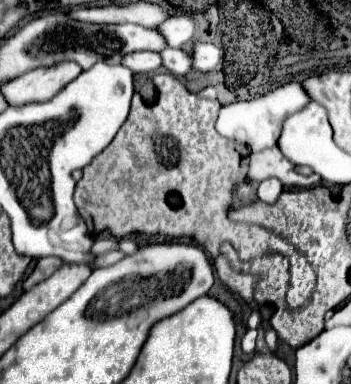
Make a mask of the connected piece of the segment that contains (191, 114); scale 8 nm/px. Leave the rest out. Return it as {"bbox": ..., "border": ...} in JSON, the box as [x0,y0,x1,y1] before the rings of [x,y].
{"bbox":[74,74,316,308],"border":[[[156,74],[154,86],[158,92],[158,98],[154,102],[144,102],[140,94],[134,96],[132,112],[128,120],[124,122],[124,128],[116,134],[112,144],[92,160],[92,164],[84,170],[82,180],[76,184],[74,202],[78,212],[84,216],[88,230],[92,234],[100,234],[102,230],[108,230],[112,236],[126,236],[132,232],[146,232],[146,234],[164,234],[164,236],[190,236],[196,238],[200,246],[204,246],[212,258],[218,256],[218,248],[222,242],[230,242],[242,260],[252,260],[266,250],[280,250],[282,254],[290,256],[292,260],[292,282],[288,288],[288,304],[290,308],[300,308],[308,302],[314,286],[316,286],[316,272],[306,262],[302,254],[298,254],[286,240],[276,238],[268,230],[250,224],[236,224],[228,220],[226,212],[232,204],[232,190],[238,182],[246,180],[248,164],[242,168],[242,154],[236,150],[236,142],[220,136],[216,132],[216,118],[218,108],[222,104],[218,100],[200,98],[174,78],[172,74]]]}

